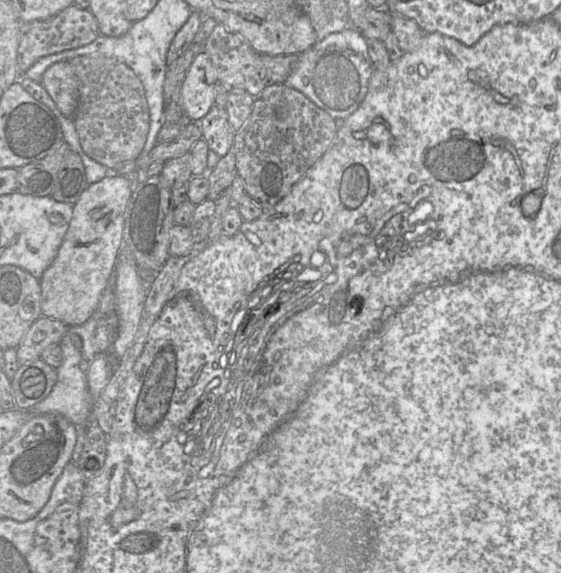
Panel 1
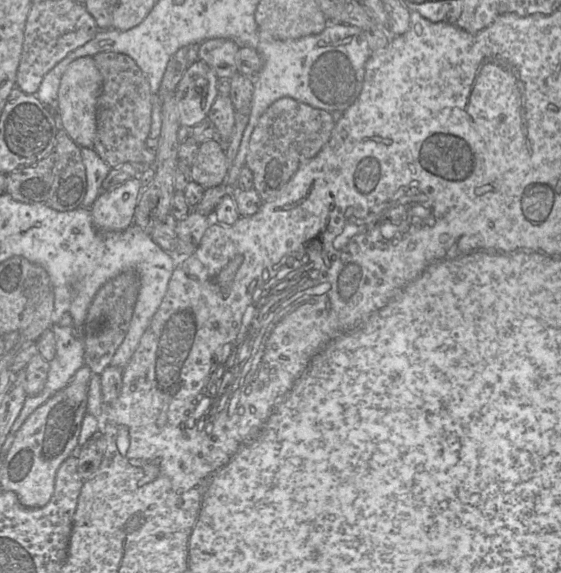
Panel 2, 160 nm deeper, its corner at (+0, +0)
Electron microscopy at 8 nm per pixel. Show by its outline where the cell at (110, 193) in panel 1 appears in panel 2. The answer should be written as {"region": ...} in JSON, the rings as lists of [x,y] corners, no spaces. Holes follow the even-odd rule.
{"region":[[[138,177],[127,180],[110,191],[103,191],[90,208],[94,225],[102,231],[124,231],[133,224],[134,211],[142,186]]]}

